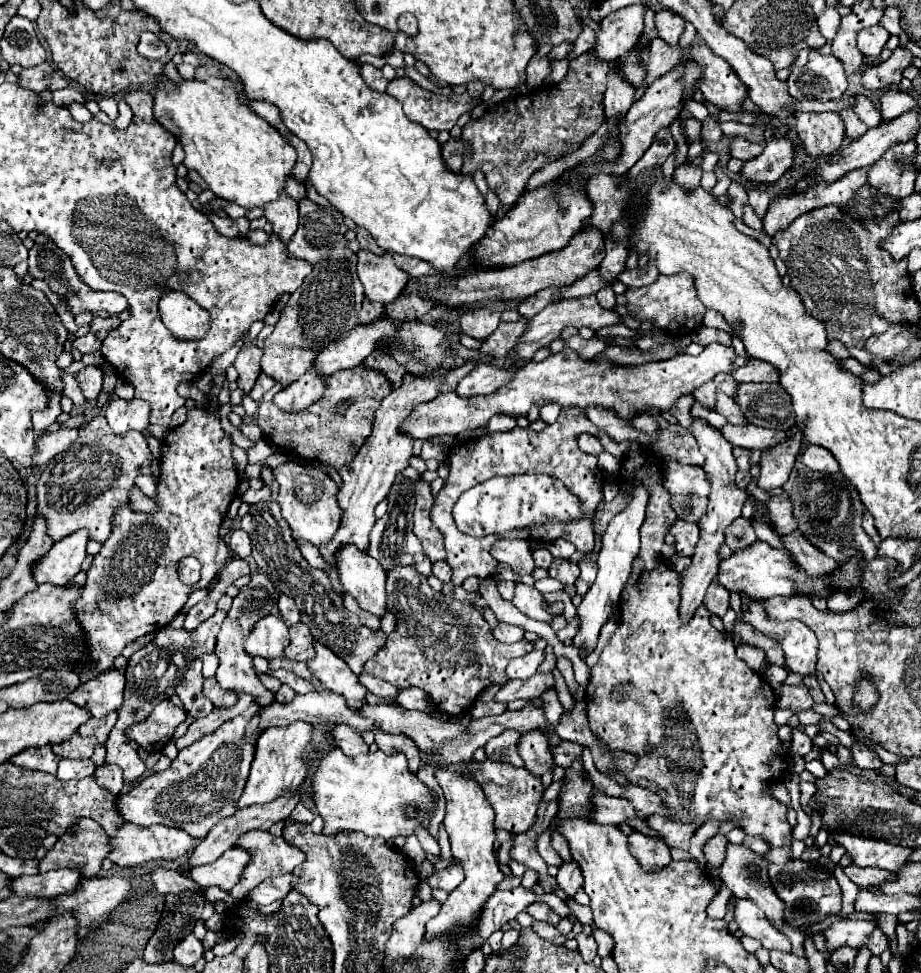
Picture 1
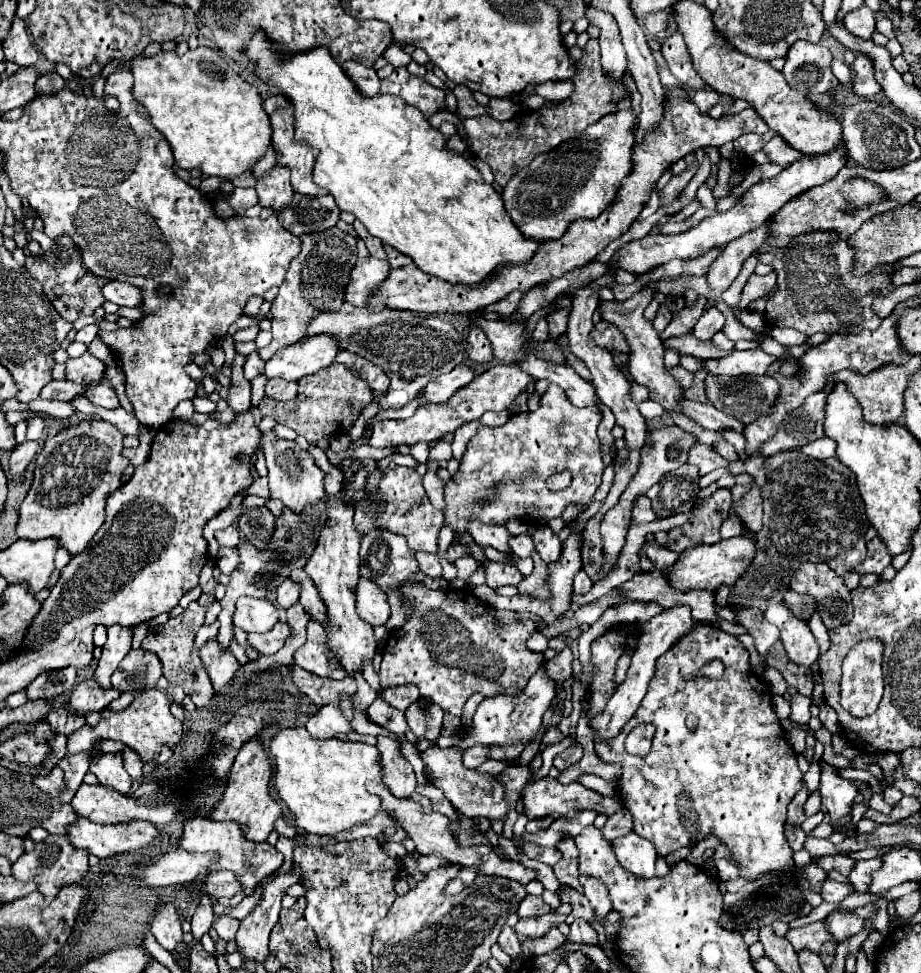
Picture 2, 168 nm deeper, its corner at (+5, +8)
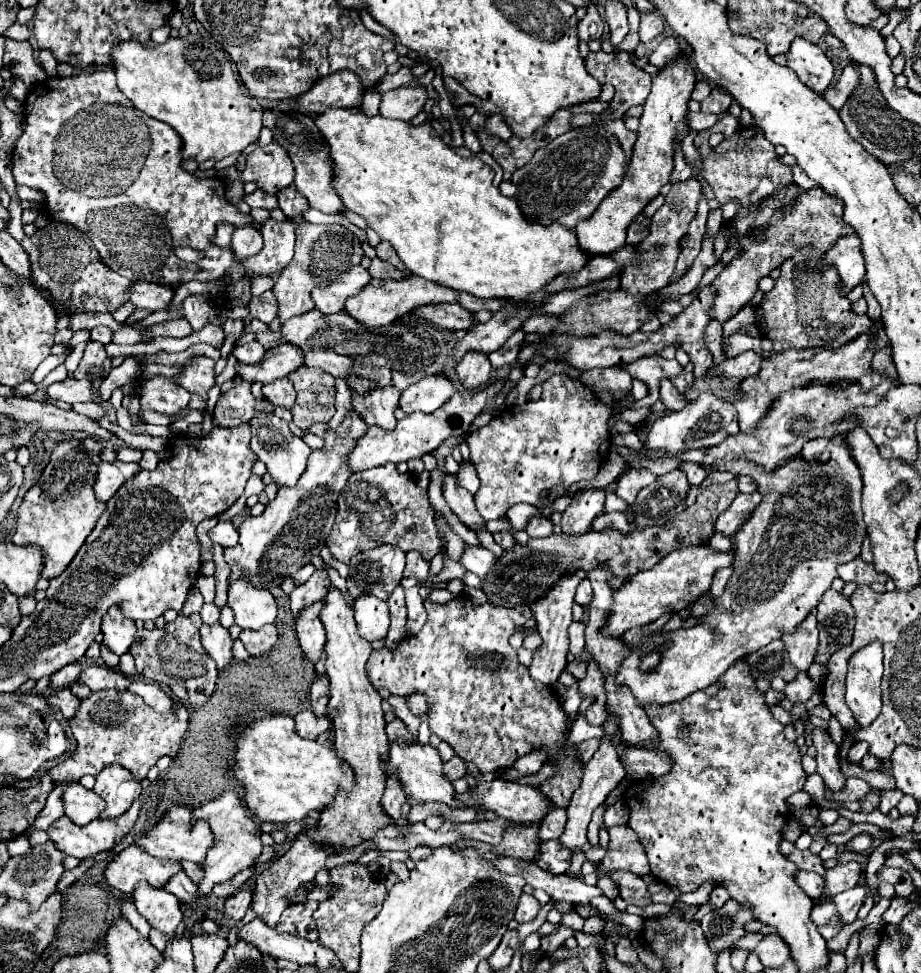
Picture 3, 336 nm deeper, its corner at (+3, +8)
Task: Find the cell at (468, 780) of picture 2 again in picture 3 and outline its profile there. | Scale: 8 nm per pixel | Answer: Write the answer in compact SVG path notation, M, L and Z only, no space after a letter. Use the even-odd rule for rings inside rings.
M395 740L391 742L391 752L385 762L385 772L387 774L397 774L403 790L421 802L445 802L453 808L463 808L457 800L457 792L453 788L453 782L447 780L443 774L443 760L439 756L439 750L433 748L431 744L415 744L415 742L405 742L405 740Z

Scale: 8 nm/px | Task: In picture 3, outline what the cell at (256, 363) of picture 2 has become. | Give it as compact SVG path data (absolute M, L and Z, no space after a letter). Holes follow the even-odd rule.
M249 342L249 344L241 344L233 348L233 354L243 364L259 364L259 360L263 360L263 352L267 350L259 342Z

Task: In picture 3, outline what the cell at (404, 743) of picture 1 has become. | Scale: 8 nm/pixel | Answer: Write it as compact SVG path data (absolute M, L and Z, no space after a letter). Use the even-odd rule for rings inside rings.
M391 774L387 780L387 788L385 788L381 804L385 812L397 820L399 826L407 824L407 814L411 810L411 806L407 804L407 798L409 796L403 792L403 788L399 788L399 782L395 780L395 774Z

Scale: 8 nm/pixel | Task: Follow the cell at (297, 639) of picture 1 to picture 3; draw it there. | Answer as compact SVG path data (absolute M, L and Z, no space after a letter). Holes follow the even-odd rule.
M267 624L261 630L249 630L247 628L239 636L239 640L245 644L245 648L251 656L263 656L265 652L269 652L275 646L277 638L279 638L279 632L277 632L275 624Z

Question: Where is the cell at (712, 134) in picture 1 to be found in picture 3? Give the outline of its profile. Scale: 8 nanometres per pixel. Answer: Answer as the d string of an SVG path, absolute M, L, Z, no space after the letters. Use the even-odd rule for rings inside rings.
M699 80L697 86L695 86L695 90L693 90L693 96L691 98L697 100L697 102L703 102L709 94L711 94L711 84L707 80Z

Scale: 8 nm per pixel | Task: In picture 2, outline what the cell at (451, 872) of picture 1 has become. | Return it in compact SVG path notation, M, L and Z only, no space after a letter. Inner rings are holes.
M427 854L427 856L419 856L417 858L417 864L419 864L419 870L421 872L429 872L429 868L439 868L439 866L445 866L449 864L441 854Z

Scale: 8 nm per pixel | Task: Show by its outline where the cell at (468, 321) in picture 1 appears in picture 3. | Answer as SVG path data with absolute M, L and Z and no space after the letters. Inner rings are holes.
M467 352L457 364L459 380L465 388L483 386L491 378L491 362L485 352Z

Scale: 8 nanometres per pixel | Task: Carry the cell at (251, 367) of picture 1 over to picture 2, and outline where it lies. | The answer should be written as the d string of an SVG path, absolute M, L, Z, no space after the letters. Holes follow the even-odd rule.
M235 356L231 386L229 386L229 396L227 396L229 408L237 414L247 412L251 408L251 384L243 376L243 362L245 362L245 356Z

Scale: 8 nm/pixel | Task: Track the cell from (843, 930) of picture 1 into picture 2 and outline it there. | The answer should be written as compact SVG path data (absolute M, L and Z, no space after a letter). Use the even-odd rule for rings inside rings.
M823 920L807 924L807 926L801 926L801 928L793 928L783 938L793 946L795 952L801 952L801 950L819 952L823 942L833 940L833 936L829 936L829 932L825 932Z

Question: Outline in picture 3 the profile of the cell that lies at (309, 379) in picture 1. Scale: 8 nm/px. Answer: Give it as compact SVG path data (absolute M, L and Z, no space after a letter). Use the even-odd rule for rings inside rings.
M283 378L283 380L275 380L271 384L263 386L263 396L273 402L275 406L283 406L283 408L291 408L295 404L295 388L291 384L291 380Z

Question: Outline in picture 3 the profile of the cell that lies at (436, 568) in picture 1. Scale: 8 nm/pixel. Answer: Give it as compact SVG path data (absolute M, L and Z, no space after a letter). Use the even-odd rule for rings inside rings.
M407 552L407 566L403 570L403 576L415 576L425 582L429 578L429 560L423 560L419 552Z

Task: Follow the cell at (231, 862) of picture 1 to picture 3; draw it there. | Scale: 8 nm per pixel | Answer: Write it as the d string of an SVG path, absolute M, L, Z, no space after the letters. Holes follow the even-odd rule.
M133 844L111 860L105 870L105 878L113 888L121 892L133 892L143 880L153 888L163 888L167 880L171 880L171 876L181 870L183 866L179 860L151 856Z

